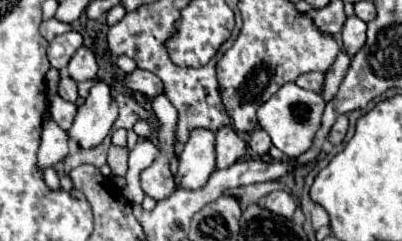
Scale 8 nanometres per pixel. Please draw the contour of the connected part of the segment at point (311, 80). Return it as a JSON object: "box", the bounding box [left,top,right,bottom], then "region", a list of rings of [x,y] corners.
{"box":[296,72,324,94],"region":[[[322,72],[302,74],[302,76],[298,76],[296,84],[298,84],[300,88],[304,88],[304,90],[312,90],[312,92],[320,94],[320,92],[322,92],[322,88],[324,88],[324,74],[322,74]]]}

